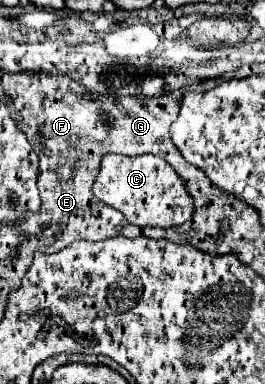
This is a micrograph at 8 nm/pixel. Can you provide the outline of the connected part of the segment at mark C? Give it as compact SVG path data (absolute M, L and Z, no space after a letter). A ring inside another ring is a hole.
M106 155L94 185L94 193L100 201L122 211L126 219L138 227L178 227L186 223L192 213L192 201L184 189L184 181L174 173L170 165L166 165L166 161L154 155Z

